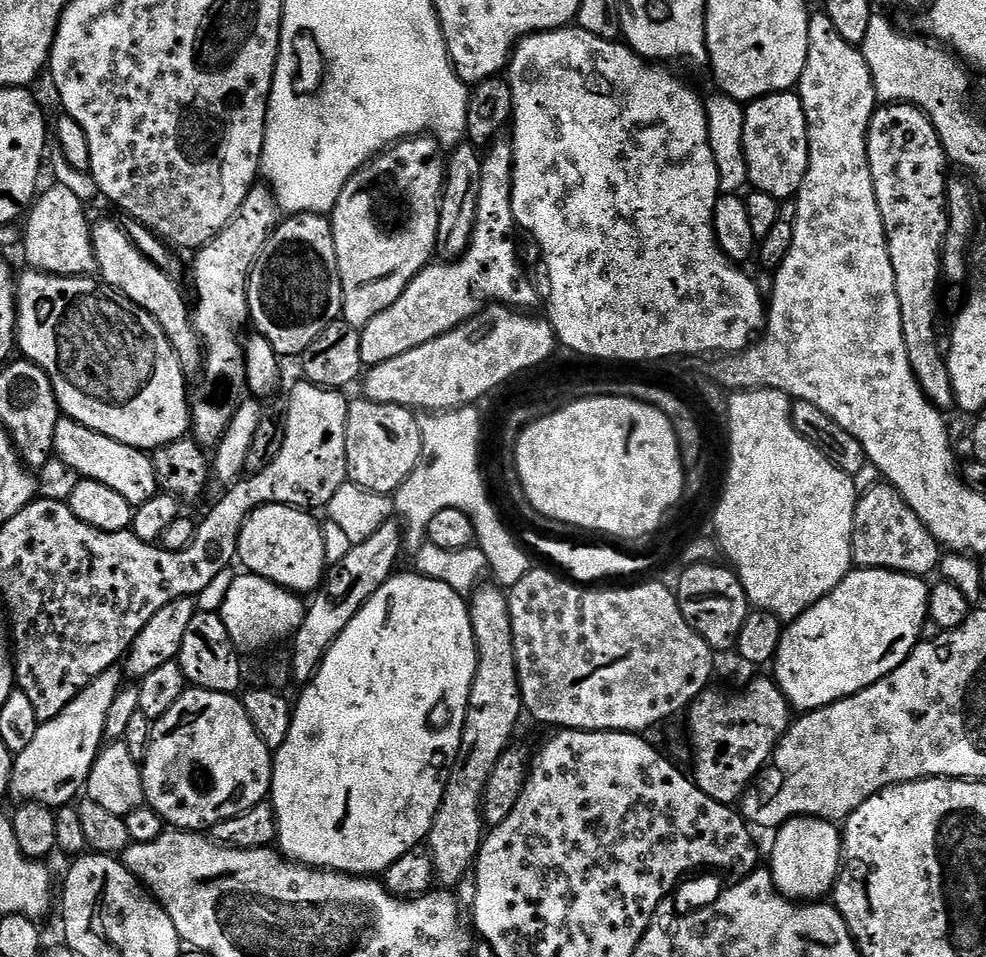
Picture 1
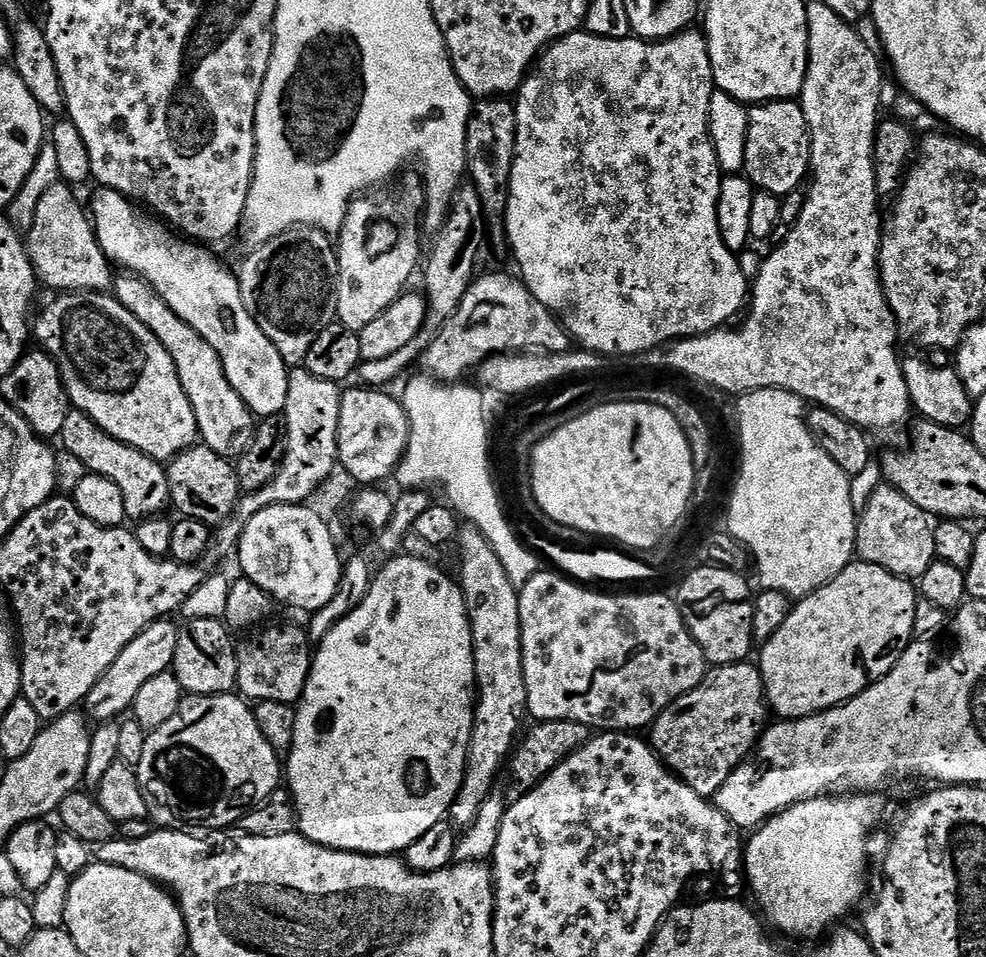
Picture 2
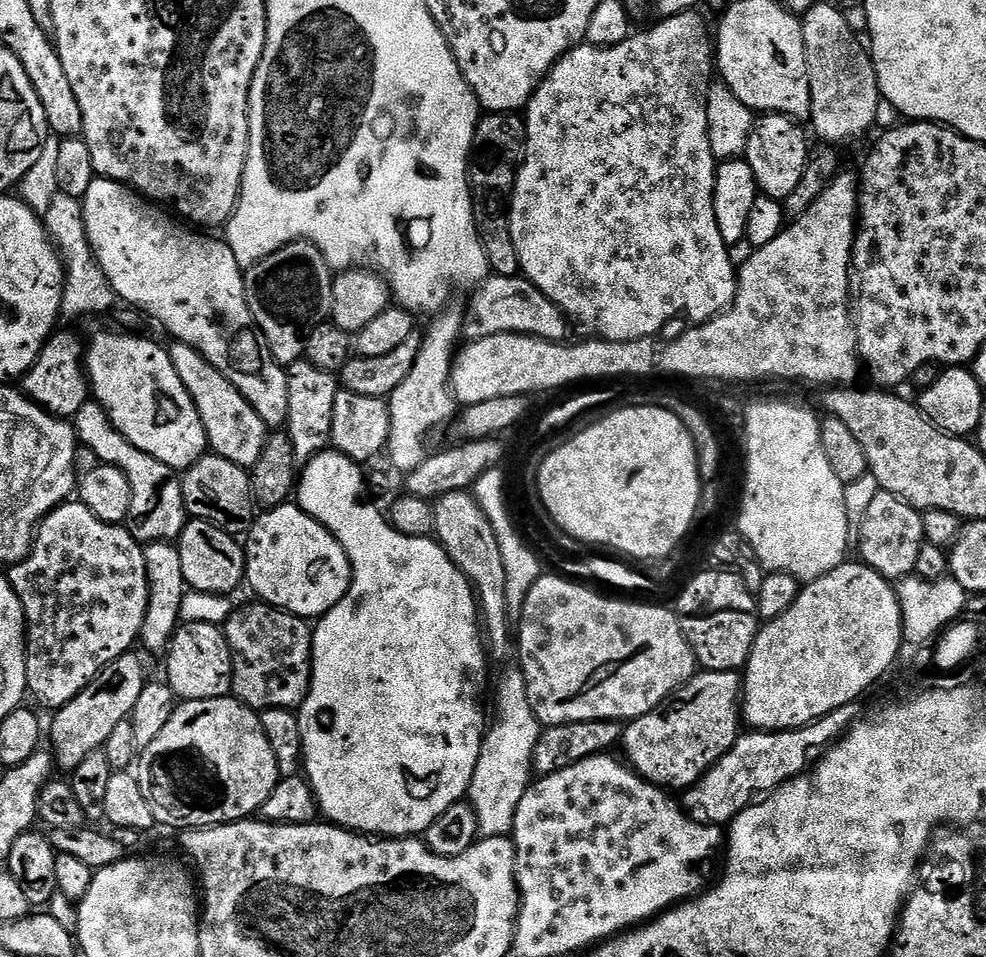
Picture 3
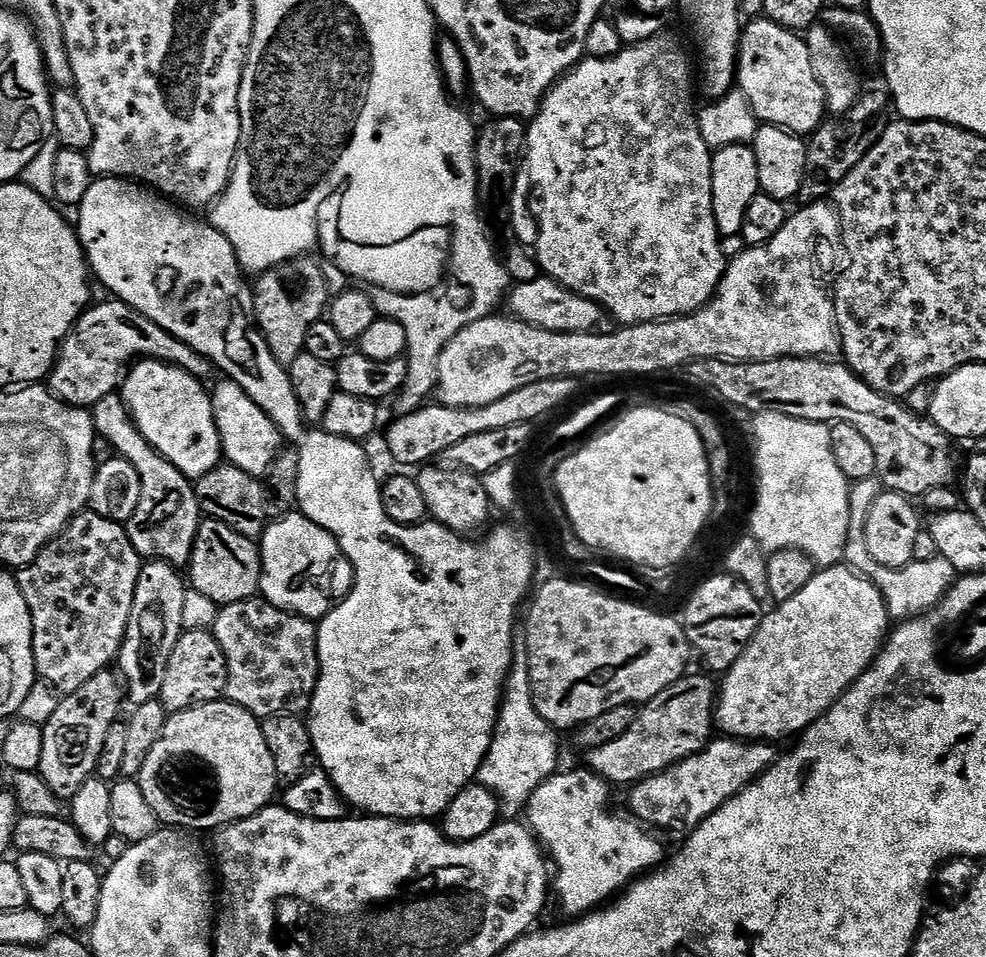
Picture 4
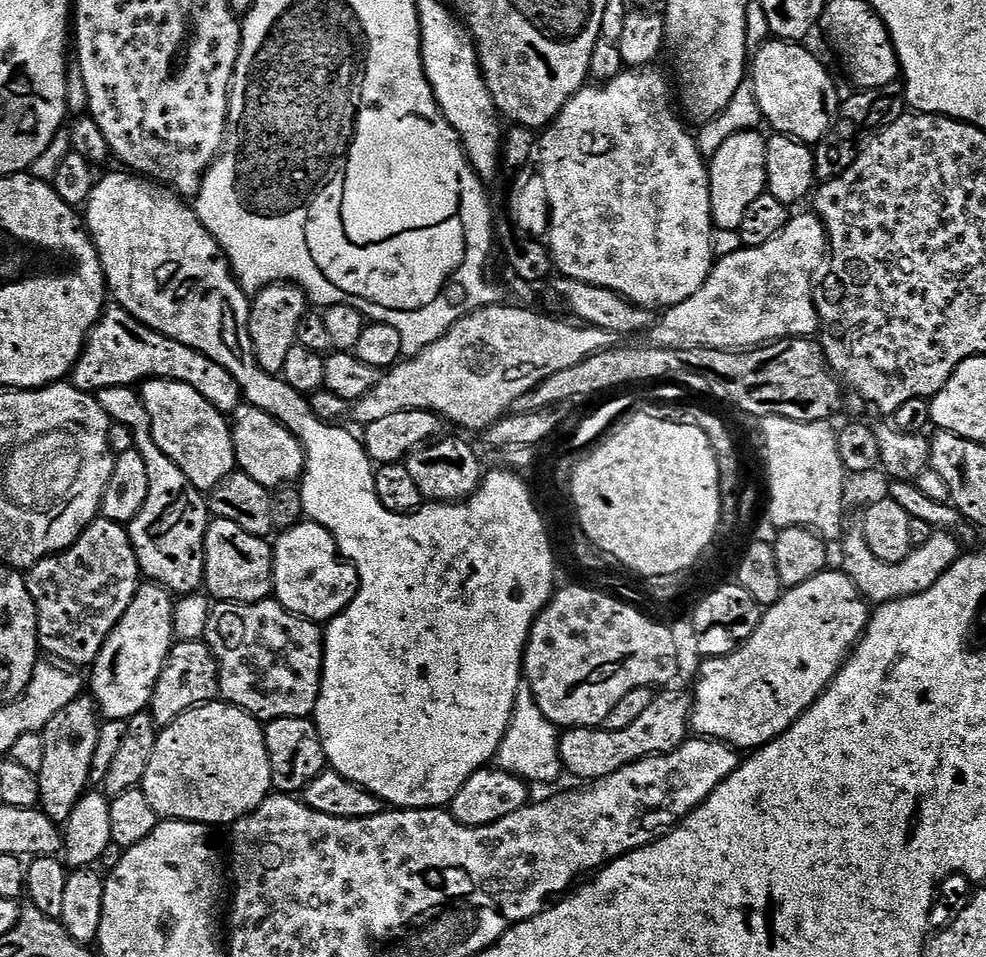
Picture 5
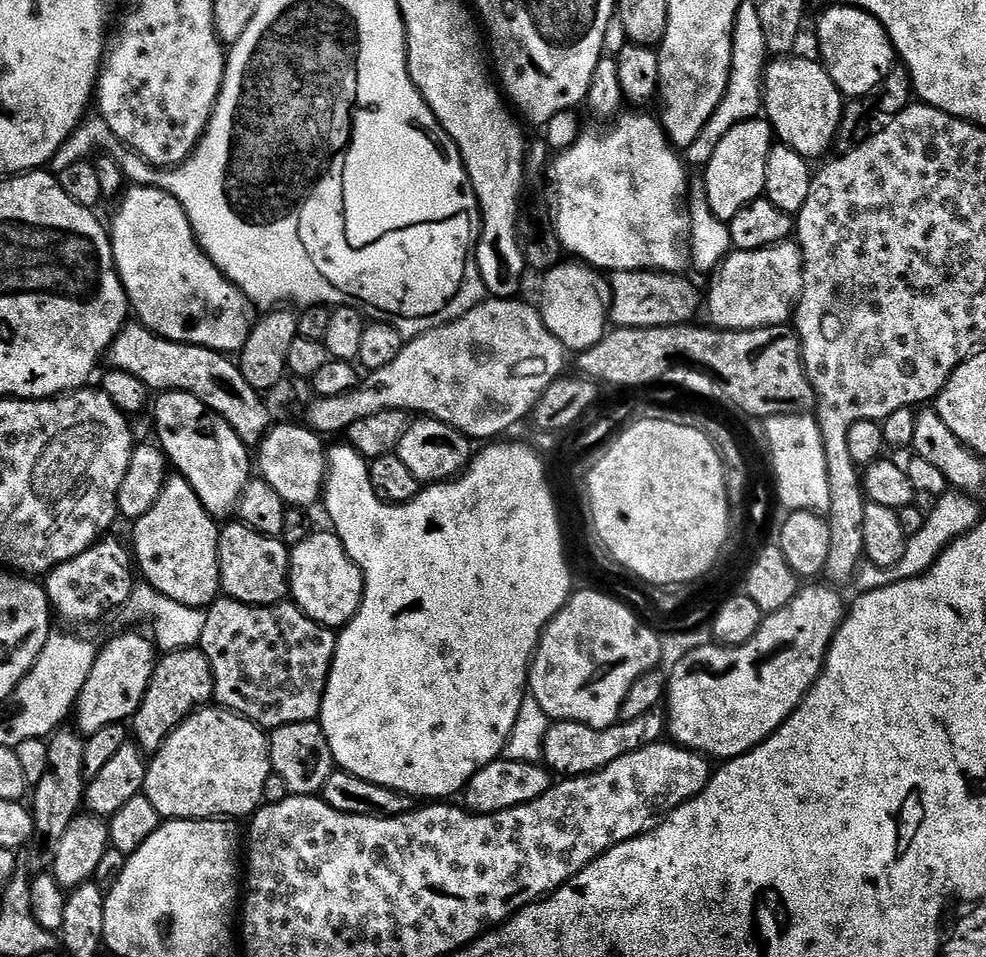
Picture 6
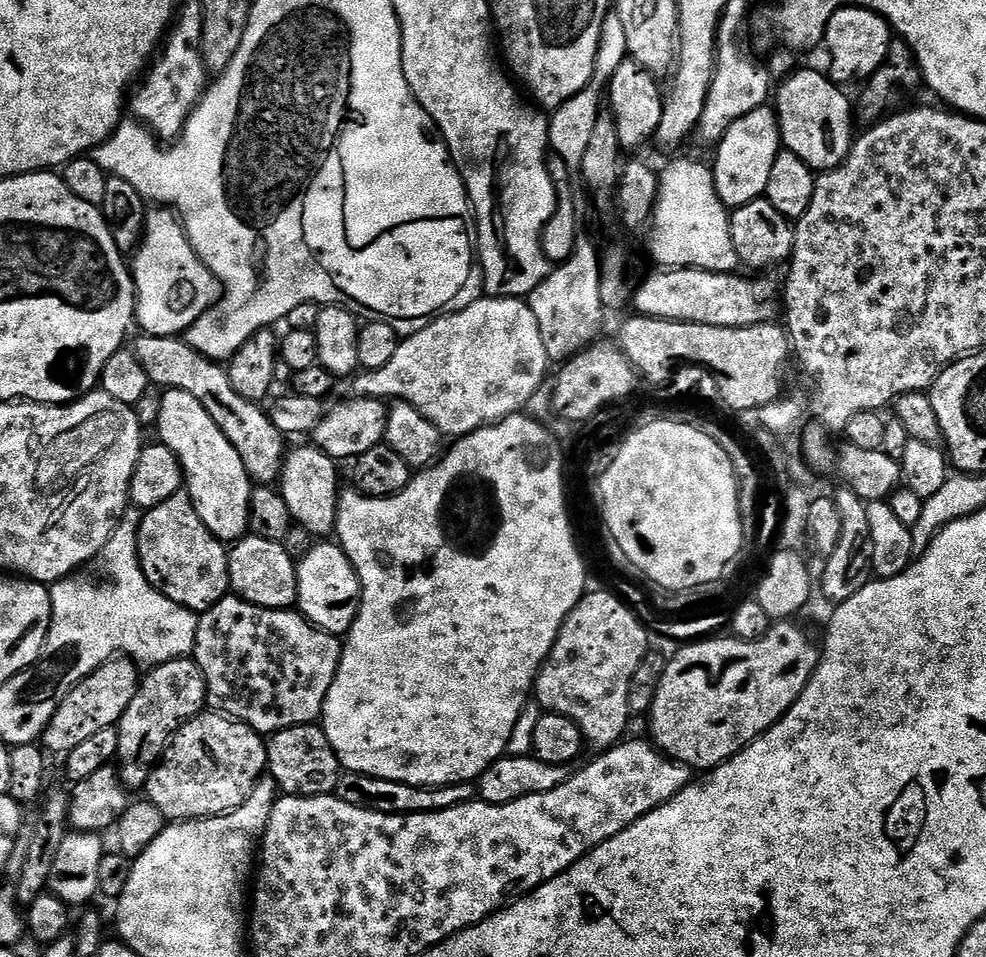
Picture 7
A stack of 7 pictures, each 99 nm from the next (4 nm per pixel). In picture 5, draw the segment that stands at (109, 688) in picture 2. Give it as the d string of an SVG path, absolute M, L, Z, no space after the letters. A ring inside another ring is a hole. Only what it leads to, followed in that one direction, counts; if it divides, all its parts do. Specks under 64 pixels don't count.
M82 694L74 698L63 710L58 710L44 727L46 750L42 757L42 770L38 773L40 783L39 807L54 823L63 825L70 818L70 810L84 796L90 784L90 766L94 762L94 750L98 746L98 734L102 720L95 700Z

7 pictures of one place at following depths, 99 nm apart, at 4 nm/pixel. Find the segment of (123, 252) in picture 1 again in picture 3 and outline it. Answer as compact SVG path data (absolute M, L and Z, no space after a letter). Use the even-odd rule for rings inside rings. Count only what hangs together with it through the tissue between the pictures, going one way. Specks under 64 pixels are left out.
M179 342L173 345L170 355L174 362L174 370L178 370L190 398L196 404L198 414L202 418L202 426L208 435L209 449L240 468L251 470L268 441L268 425L262 422L260 415L253 410L250 402L246 402L244 395L229 382L228 377L200 353L200 349Z

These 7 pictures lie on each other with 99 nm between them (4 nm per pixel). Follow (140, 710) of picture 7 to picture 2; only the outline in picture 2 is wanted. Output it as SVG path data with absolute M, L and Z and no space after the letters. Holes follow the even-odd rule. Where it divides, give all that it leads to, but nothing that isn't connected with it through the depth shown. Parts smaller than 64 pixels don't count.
M223 619L189 620L180 628L178 650L174 650L171 672L188 696L222 696L236 688L238 678L237 645Z

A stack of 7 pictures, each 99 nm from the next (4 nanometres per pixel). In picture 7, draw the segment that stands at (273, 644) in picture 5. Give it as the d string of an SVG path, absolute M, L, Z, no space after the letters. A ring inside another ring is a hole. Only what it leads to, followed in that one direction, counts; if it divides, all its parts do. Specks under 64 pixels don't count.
M229 594L200 616L194 659L206 678L209 709L240 720L255 732L271 734L290 726L314 724L323 717L324 703L338 674L341 651L341 637L323 632L299 611L254 606L241 596Z

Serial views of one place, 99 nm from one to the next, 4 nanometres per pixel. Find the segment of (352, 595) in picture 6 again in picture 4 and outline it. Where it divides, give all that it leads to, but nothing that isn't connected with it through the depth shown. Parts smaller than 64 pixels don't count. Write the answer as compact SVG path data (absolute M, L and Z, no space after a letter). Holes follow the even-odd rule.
M299 510L280 519L273 519L264 529L264 535L260 537L258 543L262 562L259 595L284 612L292 612L296 616L305 616L307 620L319 622L348 595L352 588L354 569L352 563L344 557L338 542L330 533L322 530L322 526L306 518Z

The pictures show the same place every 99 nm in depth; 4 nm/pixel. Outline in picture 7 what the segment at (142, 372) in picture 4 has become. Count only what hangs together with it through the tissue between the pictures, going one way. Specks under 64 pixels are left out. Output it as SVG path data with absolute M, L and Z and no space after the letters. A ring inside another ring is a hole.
M167 389L162 395L162 414L158 414L155 431L160 432L159 443L166 445L178 458L180 469L184 472L188 497L192 499L194 510L198 510L198 518L202 518L206 530L210 530L210 534L225 542L235 542L249 535L248 523L254 481L248 477L246 466L242 466L238 450L234 450L226 434L218 430L218 422L214 422L210 414L206 414L206 406L202 406L202 402L198 402L198 398L194 398L194 394L186 390Z

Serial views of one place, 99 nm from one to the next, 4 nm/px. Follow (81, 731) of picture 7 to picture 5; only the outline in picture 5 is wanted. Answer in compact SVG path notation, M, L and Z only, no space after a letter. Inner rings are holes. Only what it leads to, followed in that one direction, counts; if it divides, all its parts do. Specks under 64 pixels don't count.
M141 583L134 598L106 638L95 664L91 665L92 689L99 715L104 720L126 720L152 703L154 686L168 661L174 643L172 614L174 596L161 584Z

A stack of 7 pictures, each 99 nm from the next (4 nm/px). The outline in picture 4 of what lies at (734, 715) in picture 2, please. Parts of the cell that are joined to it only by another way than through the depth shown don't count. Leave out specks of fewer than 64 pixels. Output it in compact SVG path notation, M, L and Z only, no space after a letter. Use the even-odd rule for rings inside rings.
M685 674L681 680L674 682L674 686L647 700L637 711L634 726L630 726L626 734L614 738L614 742L606 742L606 746L587 749L587 767L613 786L631 786L703 752L704 747L712 743L712 728L714 732L718 724L718 684L711 680L711 675L692 675Z

